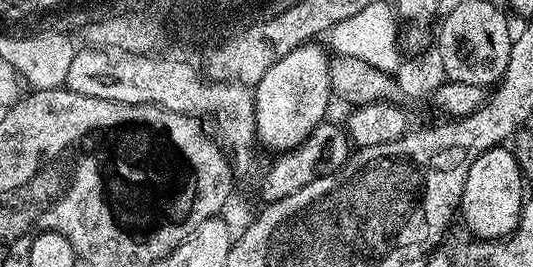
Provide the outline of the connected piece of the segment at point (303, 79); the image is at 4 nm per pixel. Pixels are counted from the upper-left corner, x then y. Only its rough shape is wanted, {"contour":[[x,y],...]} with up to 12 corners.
{"contour":[[311,41],[256,84],[263,148],[285,153],[327,118],[330,61]]}

